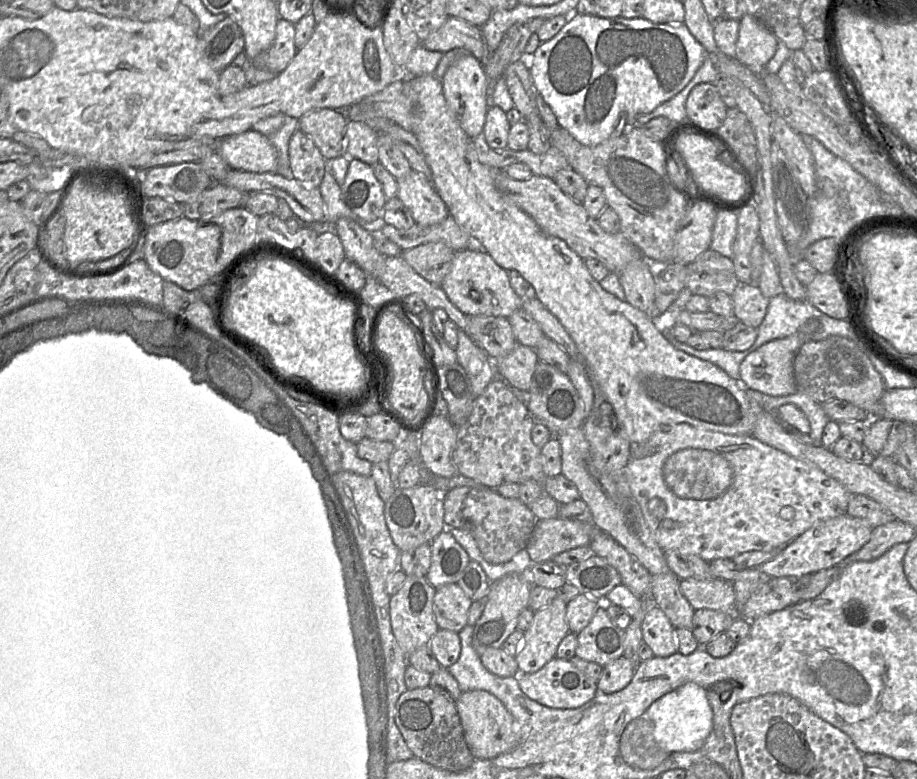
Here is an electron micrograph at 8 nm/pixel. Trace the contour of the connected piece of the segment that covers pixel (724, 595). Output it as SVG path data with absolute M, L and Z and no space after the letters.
M718 578L681 579L680 590L694 610L711 609L734 612L735 590L730 581Z

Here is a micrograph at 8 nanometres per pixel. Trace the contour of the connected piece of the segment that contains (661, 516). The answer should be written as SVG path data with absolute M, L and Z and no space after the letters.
M687 423L663 424L652 433L647 441L631 443L630 458L622 470L627 477L632 495L638 502L643 517L659 547L663 551L676 550L683 554L693 554L708 562L718 558L732 559L748 551L770 551L777 547L782 551L816 523L846 514L851 497L851 493L840 482L828 476L817 466L794 458L759 441L752 435L725 434L695 428Z

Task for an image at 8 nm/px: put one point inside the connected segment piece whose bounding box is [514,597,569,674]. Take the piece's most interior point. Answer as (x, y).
(548, 627)

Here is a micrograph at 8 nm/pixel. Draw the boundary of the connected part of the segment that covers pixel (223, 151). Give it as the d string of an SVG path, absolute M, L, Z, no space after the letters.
M253 129L217 141L215 151L231 169L253 173L277 171L277 153L270 139Z

